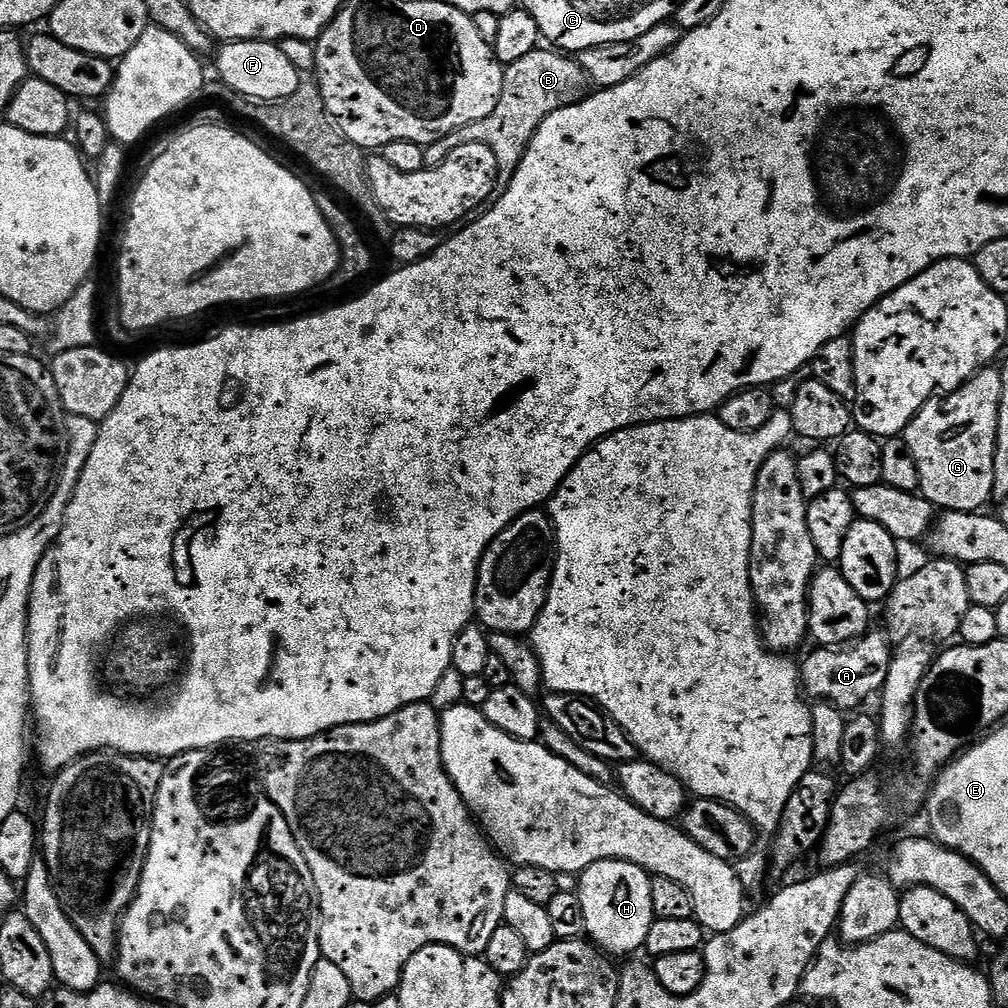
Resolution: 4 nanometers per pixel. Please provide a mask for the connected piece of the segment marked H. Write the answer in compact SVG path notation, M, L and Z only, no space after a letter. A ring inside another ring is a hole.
M599 860L579 873L579 880L587 939L613 957L641 951L654 919L650 902L652 876L625 860Z

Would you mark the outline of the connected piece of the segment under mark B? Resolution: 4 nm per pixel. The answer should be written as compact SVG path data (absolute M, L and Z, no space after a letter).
M541 46L535 52L526 54L526 58L518 58L518 62L505 67L502 94L491 114L425 147L424 167L438 166L458 146L481 144L490 146L490 150L494 150L494 158L498 158L500 173L496 179L497 185L511 185L513 174L520 171L522 158L528 154L530 142L536 138L538 126L564 108L583 105L589 96L590 81L579 59Z

